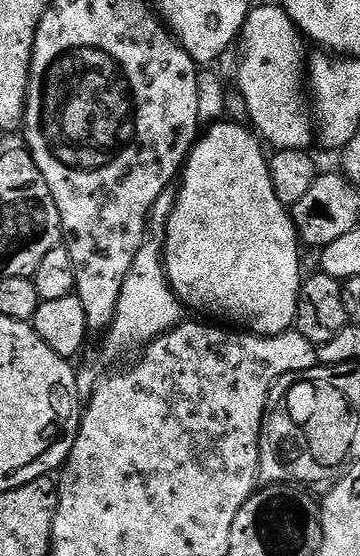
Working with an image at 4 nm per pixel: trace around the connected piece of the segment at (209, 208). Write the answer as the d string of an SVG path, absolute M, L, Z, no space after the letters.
M210 123L200 133L179 173L177 200L163 237L165 277L182 305L202 312L205 315L202 317L236 326L255 336L283 334L297 323L297 295L303 283L303 248L290 209L275 198L262 141L244 123L223 123Z

